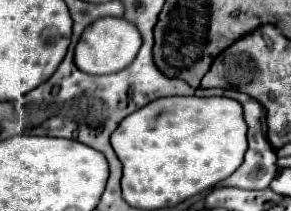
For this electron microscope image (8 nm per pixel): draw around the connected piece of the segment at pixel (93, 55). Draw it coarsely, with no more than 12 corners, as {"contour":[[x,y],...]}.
{"contour":[[122,17],[90,23],[74,63],[90,75],[132,63],[142,37]]}

